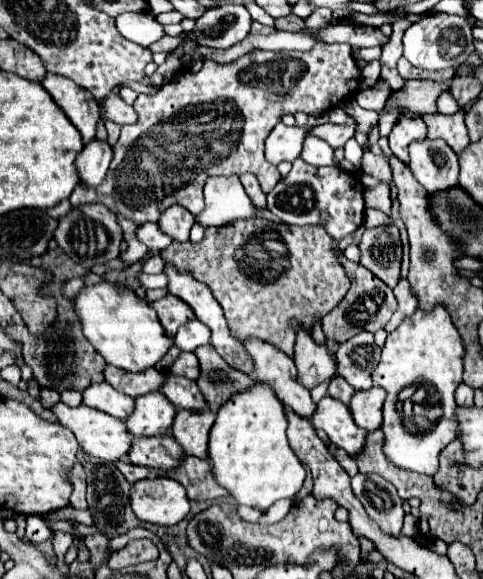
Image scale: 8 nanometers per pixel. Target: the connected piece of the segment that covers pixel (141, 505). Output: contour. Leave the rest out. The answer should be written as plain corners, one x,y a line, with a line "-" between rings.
168,477
136,481
130,489
130,505
138,519
158,525
176,525
190,511
186,489

